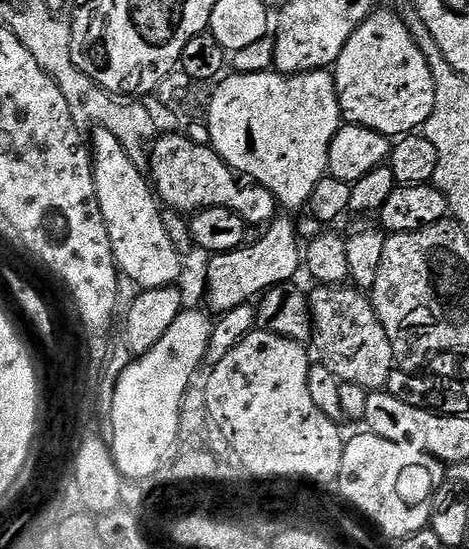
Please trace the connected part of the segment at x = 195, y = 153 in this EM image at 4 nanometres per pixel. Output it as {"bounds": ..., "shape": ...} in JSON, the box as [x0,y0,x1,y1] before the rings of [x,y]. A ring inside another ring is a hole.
{"bounds":[149,133,279,228],"shape":[[[166,133],[154,141],[149,172],[158,199],[168,209],[182,214],[194,214],[207,207],[227,207],[241,215],[246,225],[263,228],[279,212],[279,203],[269,189],[240,180],[236,171],[230,169],[210,145],[195,144],[185,134]]]}

